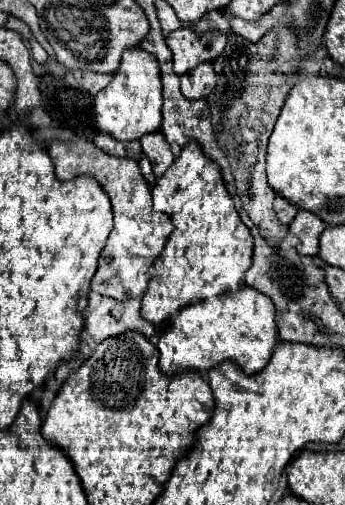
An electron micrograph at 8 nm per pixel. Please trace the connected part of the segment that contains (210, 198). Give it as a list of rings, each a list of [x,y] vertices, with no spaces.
[[[190,141],[156,181],[152,199],[154,211],[166,213],[174,223],[174,231],[150,267],[152,279],[148,291],[142,295],[140,313],[154,327],[162,327],[192,301],[236,291],[244,283],[244,273],[252,263],[252,235],[234,209],[218,165],[204,157],[196,141]]]

